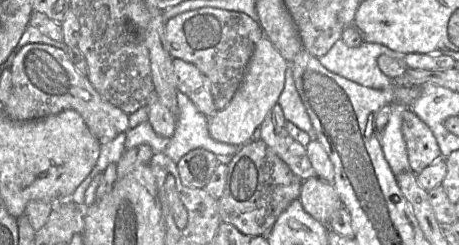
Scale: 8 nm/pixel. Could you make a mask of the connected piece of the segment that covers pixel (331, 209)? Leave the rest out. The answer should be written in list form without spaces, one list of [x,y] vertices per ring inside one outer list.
[[[317,177],[302,182],[299,200],[306,213],[325,225],[335,211],[343,208],[333,184]]]

